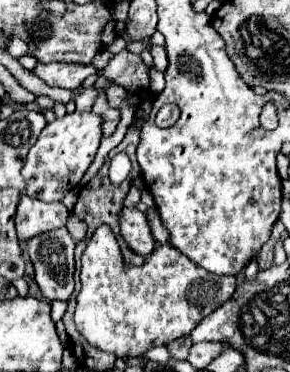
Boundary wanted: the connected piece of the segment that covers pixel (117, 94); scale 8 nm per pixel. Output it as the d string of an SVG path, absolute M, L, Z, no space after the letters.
M115 85L115 87L109 87L107 89L109 91L109 103L111 103L111 107L119 107L121 103L123 103L123 99L127 99L127 91L121 87L121 85Z

